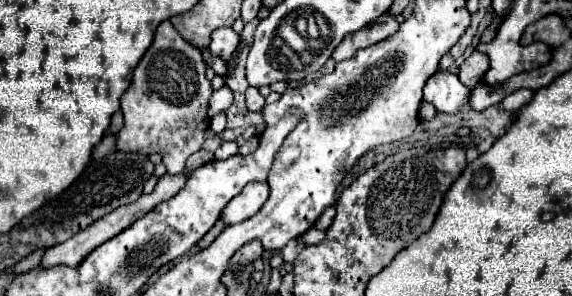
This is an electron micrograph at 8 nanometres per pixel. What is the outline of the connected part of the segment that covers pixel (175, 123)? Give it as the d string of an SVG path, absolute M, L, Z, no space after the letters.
M164 20L154 36L152 46L136 66L130 88L122 94L124 128L116 134L116 146L134 154L160 154L168 174L180 174L186 158L204 144L210 126L208 98L212 82L206 78L202 52L184 42L170 20Z

